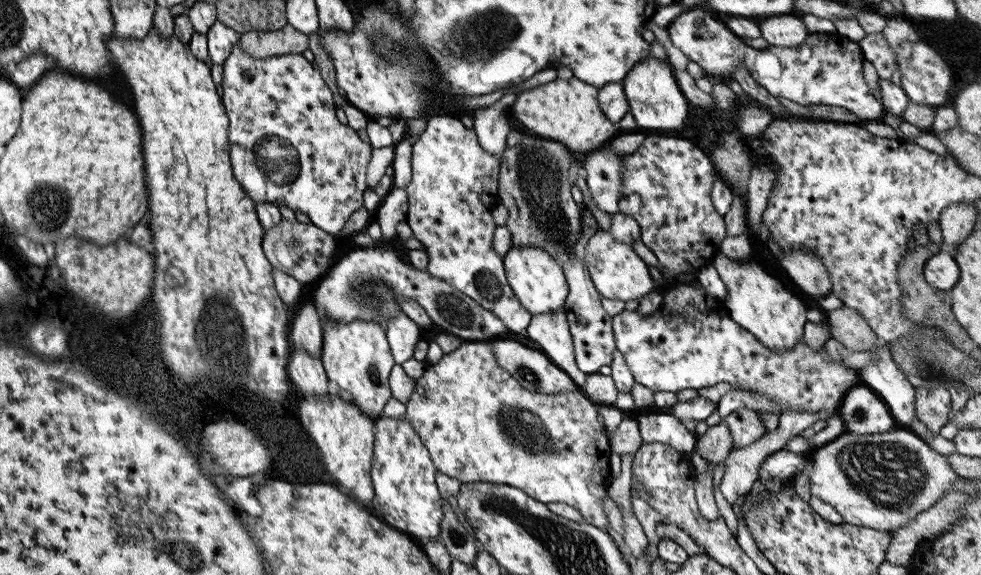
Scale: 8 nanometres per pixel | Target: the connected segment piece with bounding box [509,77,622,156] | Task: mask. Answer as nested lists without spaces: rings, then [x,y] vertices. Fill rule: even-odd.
[[[572,77],[568,80],[556,78],[551,82],[539,85],[527,91],[518,93],[511,109],[514,116],[530,130],[549,140],[564,144],[572,154],[592,152],[609,146],[620,134],[621,130],[608,120],[598,105],[598,91],[595,86],[586,84],[579,78]]]

